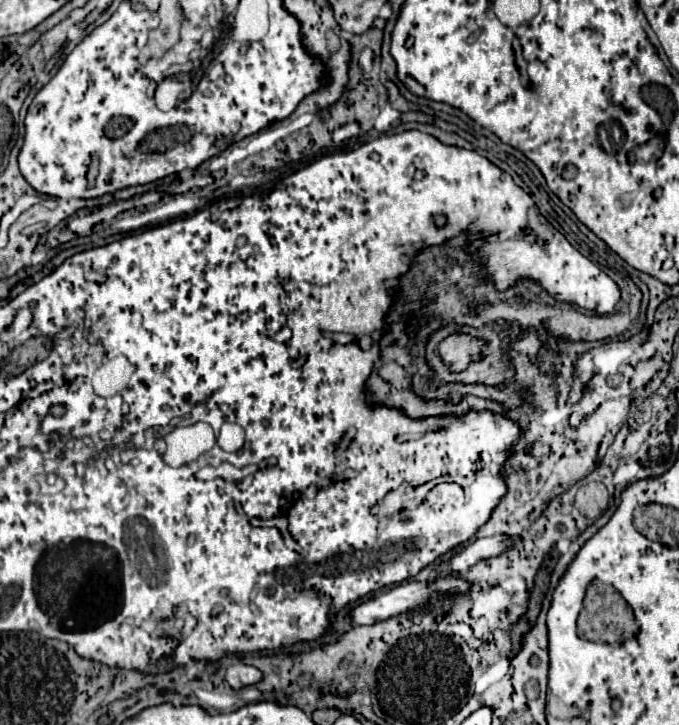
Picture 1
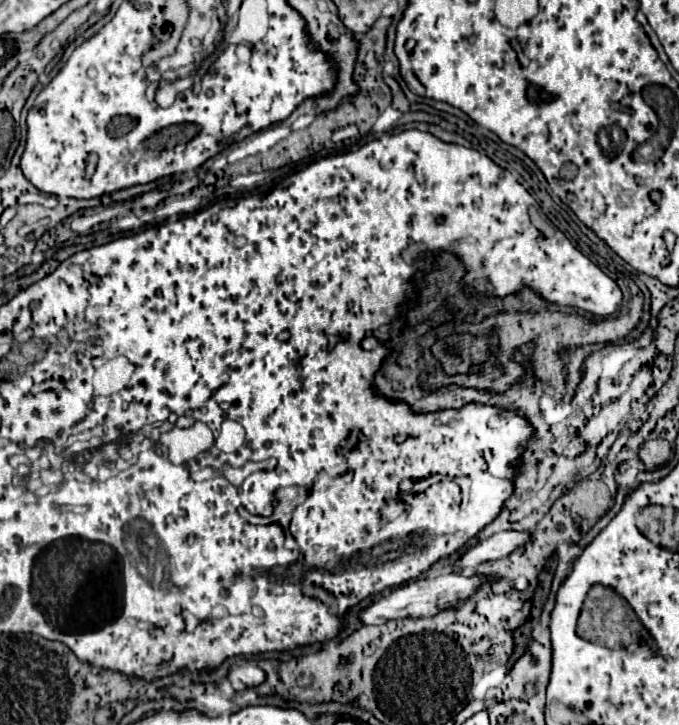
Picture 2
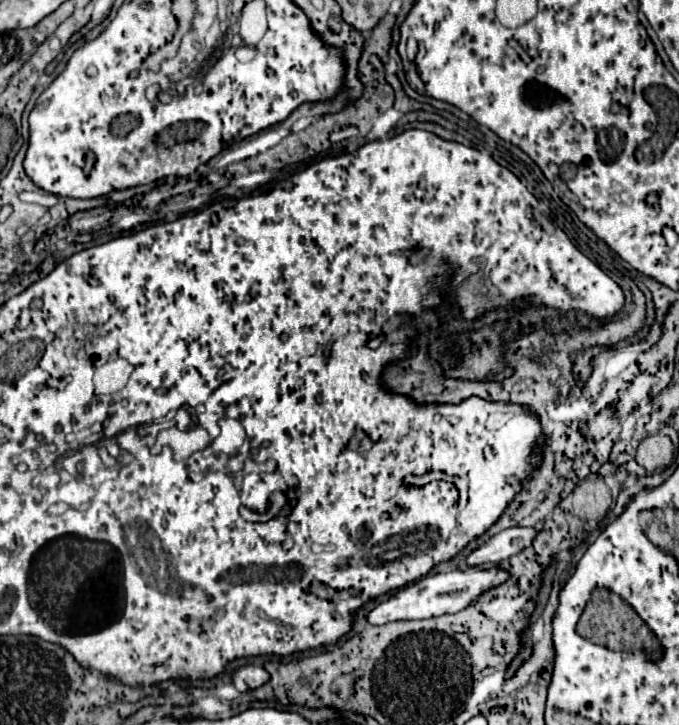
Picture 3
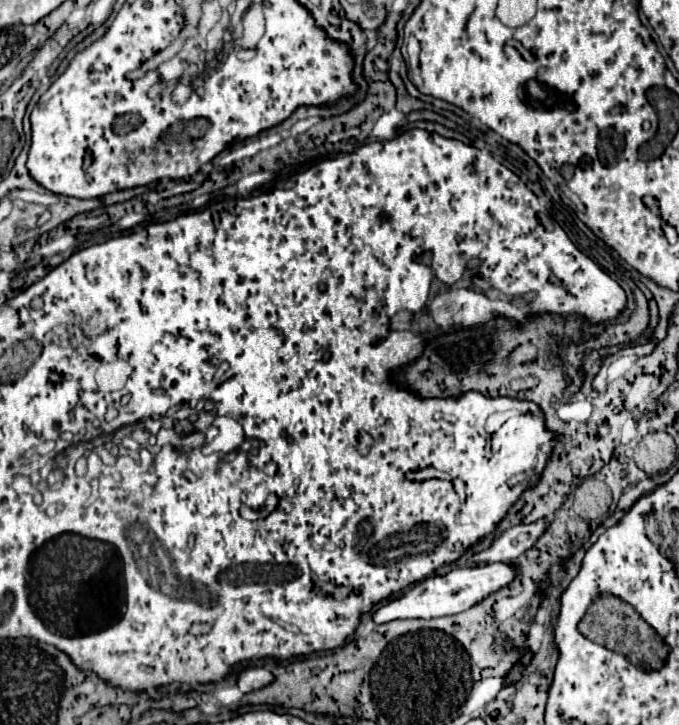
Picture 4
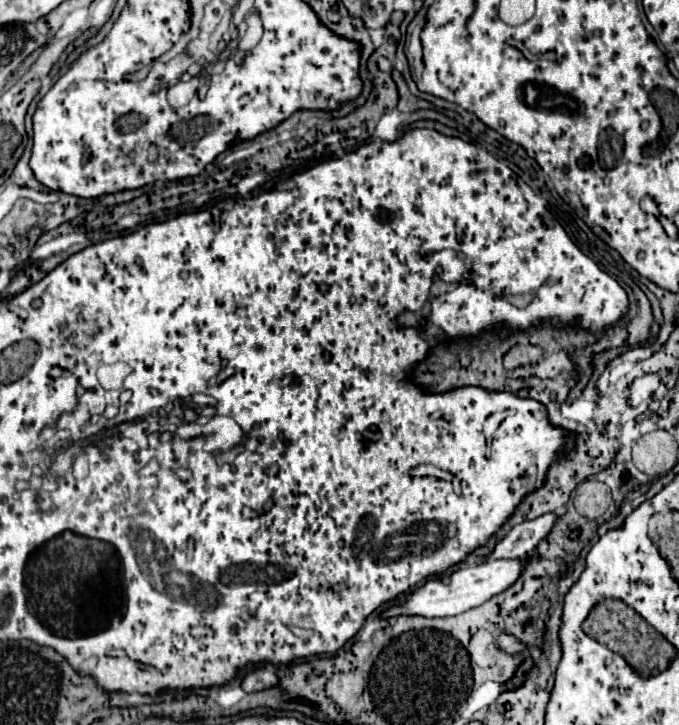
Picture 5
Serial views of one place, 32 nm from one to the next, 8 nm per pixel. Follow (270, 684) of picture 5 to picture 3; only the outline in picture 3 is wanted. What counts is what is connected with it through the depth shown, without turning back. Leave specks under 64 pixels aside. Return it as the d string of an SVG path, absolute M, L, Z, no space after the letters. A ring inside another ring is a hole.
M248 664L248 666L242 666L234 672L234 686L240 690L240 692L250 692L250 690L256 690L260 688L262 684L266 684L270 680L270 674L262 668L262 666L254 666L254 664Z

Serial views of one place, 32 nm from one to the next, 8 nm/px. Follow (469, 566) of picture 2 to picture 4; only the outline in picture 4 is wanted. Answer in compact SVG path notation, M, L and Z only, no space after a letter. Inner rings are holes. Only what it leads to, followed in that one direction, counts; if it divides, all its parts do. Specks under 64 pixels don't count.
M540 518L532 524L518 524L512 526L510 530L506 530L502 536L498 536L494 540L494 544L476 554L474 560L476 562L500 562L500 560L516 560L518 556L522 556L526 550L534 548L536 540L548 530L550 520L548 518Z

